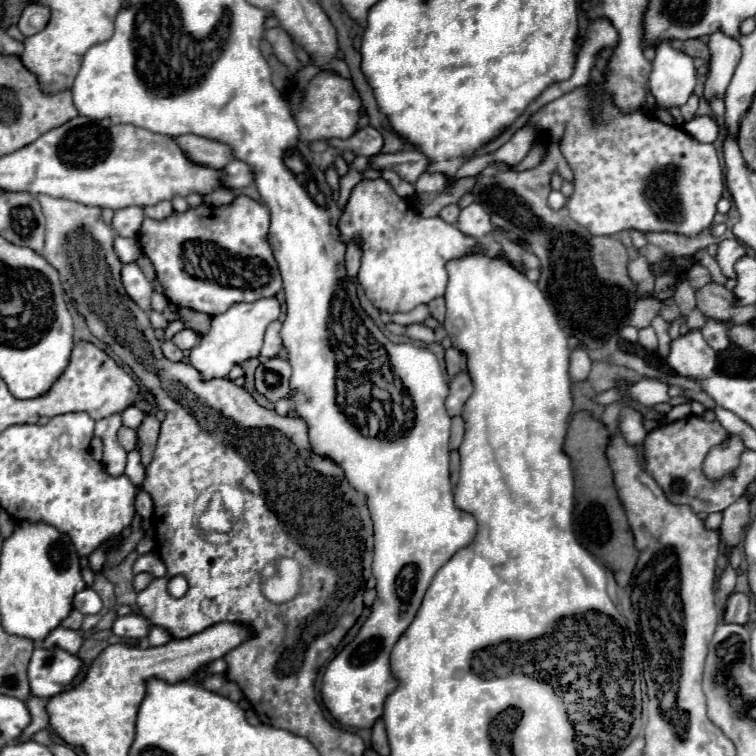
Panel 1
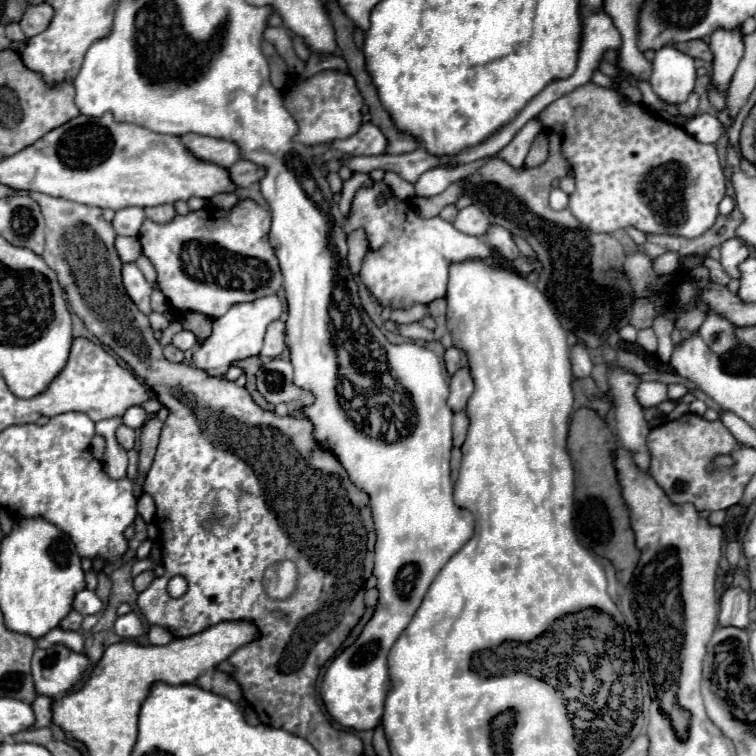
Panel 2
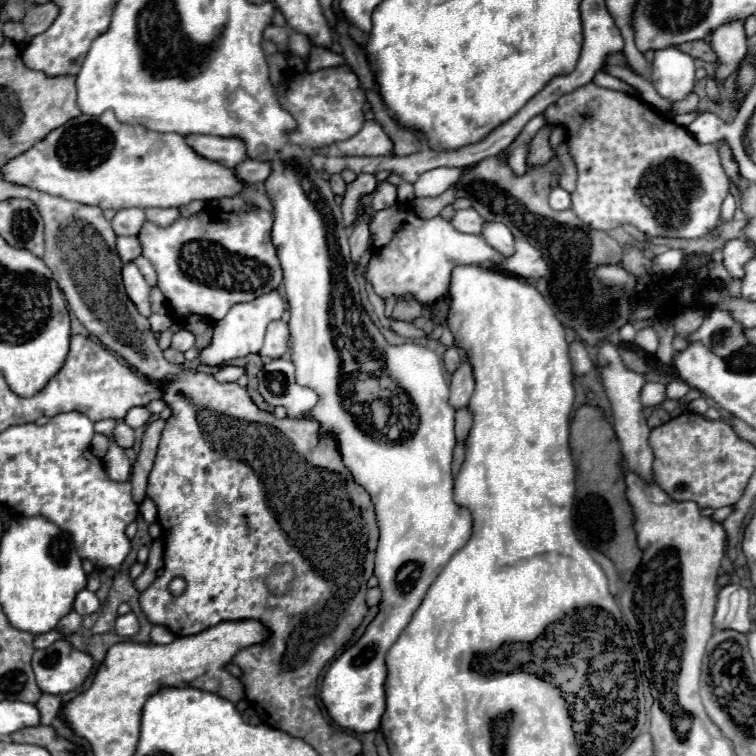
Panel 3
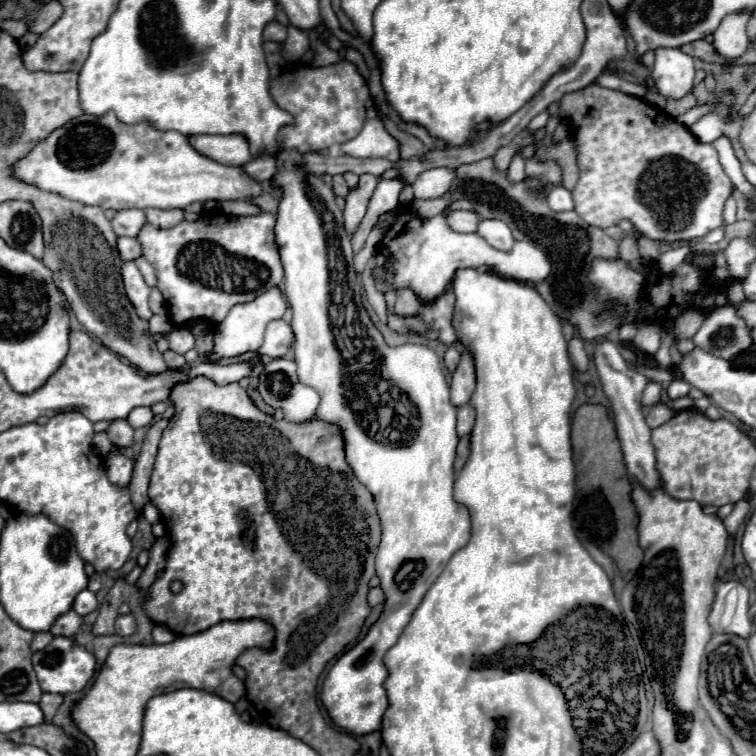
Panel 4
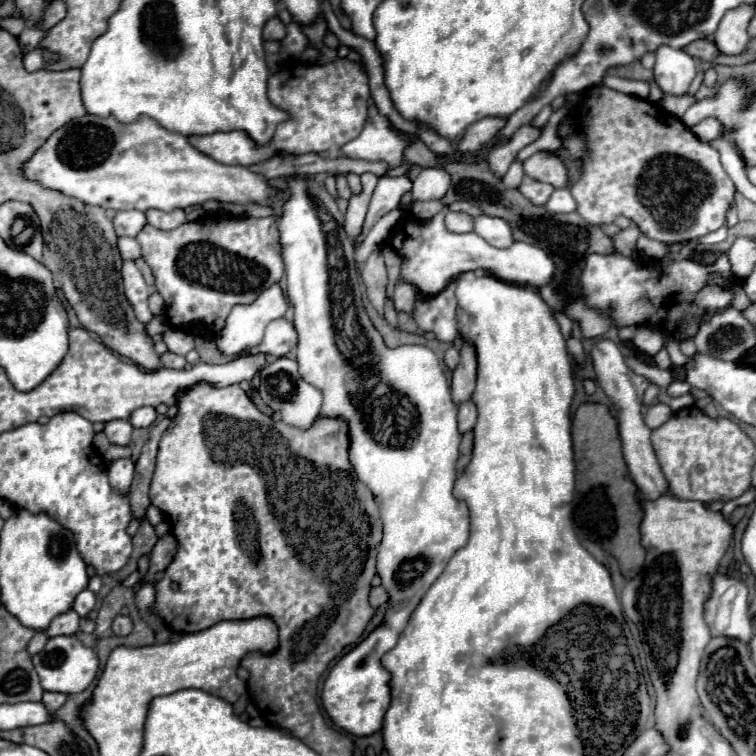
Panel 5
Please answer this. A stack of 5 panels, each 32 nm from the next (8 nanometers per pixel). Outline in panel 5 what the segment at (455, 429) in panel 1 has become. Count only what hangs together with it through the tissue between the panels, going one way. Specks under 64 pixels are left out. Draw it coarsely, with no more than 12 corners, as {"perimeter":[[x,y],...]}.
{"perimeter":[[472,400],[462,402],[458,410],[460,432],[472,430],[478,416]]}

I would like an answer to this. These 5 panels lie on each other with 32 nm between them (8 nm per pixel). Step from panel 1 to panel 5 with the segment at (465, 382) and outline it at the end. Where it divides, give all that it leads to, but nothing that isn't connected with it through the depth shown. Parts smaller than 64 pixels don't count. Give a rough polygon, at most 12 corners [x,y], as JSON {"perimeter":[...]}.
{"perimeter":[[462,342],[452,374],[456,404],[472,396],[478,368],[474,344]]}

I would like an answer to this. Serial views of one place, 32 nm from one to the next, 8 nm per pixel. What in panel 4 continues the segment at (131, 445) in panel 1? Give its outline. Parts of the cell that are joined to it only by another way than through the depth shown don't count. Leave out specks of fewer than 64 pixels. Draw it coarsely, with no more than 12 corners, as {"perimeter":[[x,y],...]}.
{"perimeter":[[114,420],[106,430],[114,446],[132,444],[134,428],[126,420]]}

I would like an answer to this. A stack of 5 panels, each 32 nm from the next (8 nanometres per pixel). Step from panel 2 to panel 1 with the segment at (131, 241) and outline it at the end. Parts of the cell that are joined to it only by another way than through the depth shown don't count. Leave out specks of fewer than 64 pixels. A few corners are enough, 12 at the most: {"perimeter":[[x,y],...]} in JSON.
{"perimeter":[[136,238],[114,240],[118,258],[128,264],[142,254]]}

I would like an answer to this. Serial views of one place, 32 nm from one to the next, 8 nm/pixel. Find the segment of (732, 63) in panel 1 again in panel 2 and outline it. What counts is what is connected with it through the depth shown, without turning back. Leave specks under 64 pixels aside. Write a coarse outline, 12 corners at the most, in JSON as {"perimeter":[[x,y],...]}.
{"perimeter":[[718,28],[710,36],[712,84],[724,90],[744,56],[744,34]]}

